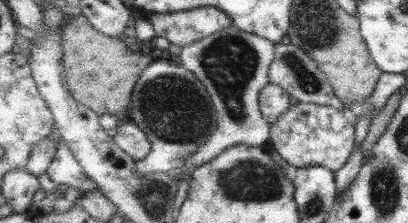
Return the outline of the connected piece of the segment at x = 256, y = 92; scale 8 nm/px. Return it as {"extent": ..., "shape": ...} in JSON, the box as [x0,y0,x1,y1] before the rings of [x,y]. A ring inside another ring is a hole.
{"extent":[173,26,276,178],"shape":[[[232,26],[203,40],[182,47],[180,66],[191,70],[207,88],[217,109],[217,130],[189,157],[187,164],[173,173],[173,178],[189,175],[200,166],[217,158],[230,146],[246,144],[265,147],[272,138],[272,126],[260,109],[261,92],[271,83],[269,70],[276,56],[276,44],[260,35],[253,35]],[[189,170],[189,171],[185,171]]]}

